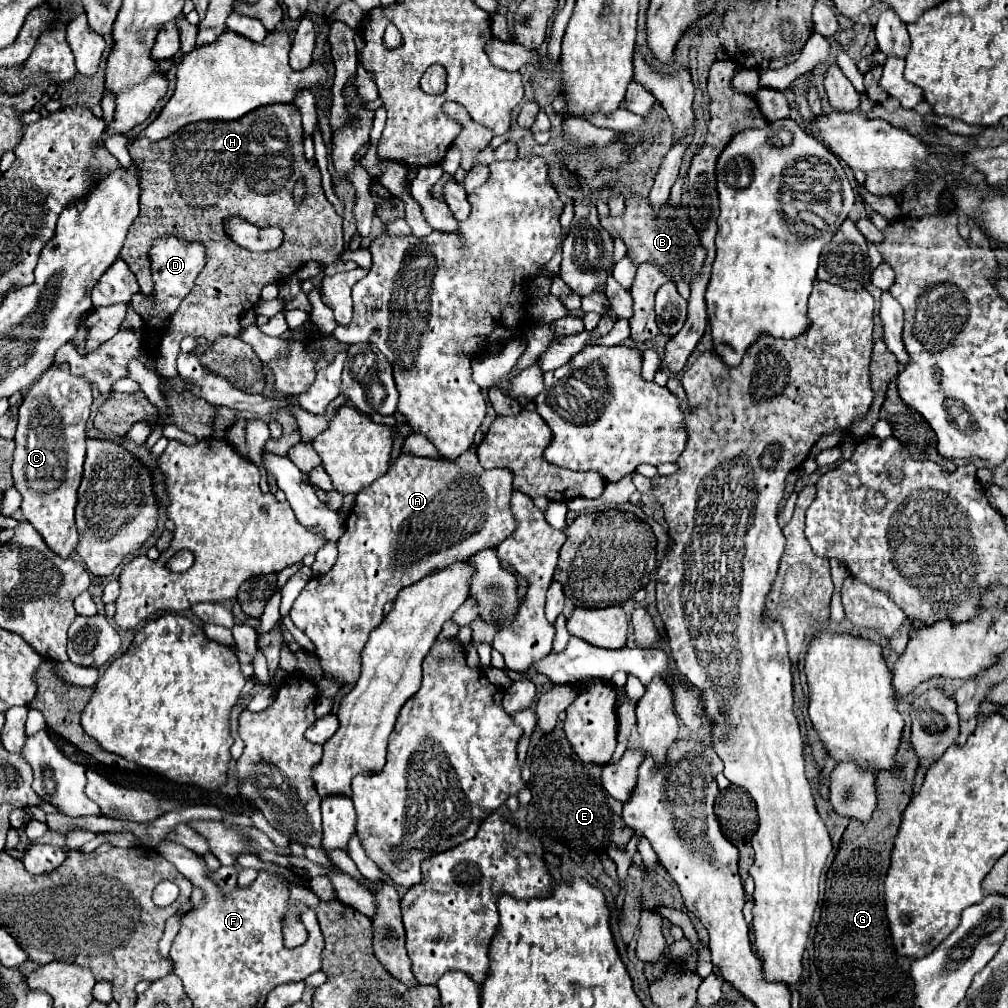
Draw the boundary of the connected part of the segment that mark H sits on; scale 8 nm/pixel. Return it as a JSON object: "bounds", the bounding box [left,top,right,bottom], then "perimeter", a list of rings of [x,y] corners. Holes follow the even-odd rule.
{"bounds":[120,105,352,377],"perimeter":[[[268,105],[268,107],[260,107],[260,109],[256,109],[256,111],[244,115],[244,117],[240,117],[240,119],[236,119],[236,121],[196,121],[196,123],[184,125],[180,131],[176,131],[174,135],[170,135],[170,137],[166,137],[166,139],[162,139],[162,141],[158,141],[158,143],[152,143],[152,149],[158,149],[158,159],[136,159],[136,161],[142,161],[140,215],[134,219],[130,231],[128,231],[128,237],[126,237],[126,241],[124,241],[124,247],[122,247],[122,251],[120,251],[120,257],[126,261],[126,265],[130,267],[130,271],[136,275],[136,281],[138,281],[138,285],[140,285],[140,291],[142,291],[144,295],[150,295],[150,293],[152,293],[152,275],[150,275],[150,263],[148,263],[148,247],[152,247],[152,243],[154,243],[156,239],[168,237],[168,235],[176,235],[176,237],[180,237],[180,239],[184,237],[186,243],[190,243],[190,241],[204,243],[204,247],[206,247],[206,251],[208,251],[208,263],[206,263],[204,271],[198,275],[194,291],[188,293],[188,295],[184,297],[182,305],[180,305],[178,311],[176,311],[176,317],[170,319],[170,323],[172,323],[172,325],[170,325],[170,333],[168,333],[168,335],[162,339],[162,343],[160,343],[160,349],[158,349],[158,355],[156,355],[156,371],[158,371],[162,377],[172,377],[172,375],[176,375],[176,371],[172,371],[172,369],[176,367],[178,343],[180,343],[186,335],[196,335],[196,337],[202,337],[202,339],[204,339],[204,343],[198,347],[198,353],[200,353],[200,355],[202,355],[202,351],[210,349],[212,343],[214,343],[220,335],[236,337],[236,335],[240,333],[240,329],[242,329],[242,327],[240,327],[240,315],[242,315],[242,311],[248,311],[248,309],[252,309],[252,307],[258,303],[262,287],[268,285],[268,283],[278,283],[278,281],[288,279],[288,277],[294,275],[294,273],[300,269],[300,265],[304,265],[306,261],[322,261],[322,263],[326,263],[326,265],[328,265],[328,275],[336,275],[338,271],[352,269],[352,261],[342,261],[342,259],[338,259],[338,255],[344,251],[342,219],[336,215],[334,207],[332,207],[332,205],[328,203],[328,199],[324,197],[324,191],[322,191],[322,185],[320,185],[320,171],[318,171],[318,167],[312,167],[312,165],[306,161],[306,157],[304,157],[302,117],[300,117],[300,111],[298,111],[296,105]],[[300,177],[304,177],[304,181],[310,185],[310,205],[304,203],[304,205],[296,207],[296,203],[292,203],[292,183],[296,183],[296,179],[300,179]],[[230,215],[240,215],[242,219],[246,219],[248,223],[252,223],[252,225],[256,225],[256,227],[276,225],[276,227],[284,229],[286,239],[284,239],[282,247],[276,249],[276,251],[266,251],[266,253],[250,253],[250,251],[238,247],[238,245],[224,233],[224,229],[222,229],[224,219],[230,217]]]}

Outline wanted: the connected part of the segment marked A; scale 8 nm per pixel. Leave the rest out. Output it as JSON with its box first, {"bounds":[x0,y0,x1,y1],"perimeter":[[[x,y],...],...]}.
{"bounds":[290,449,516,683],"perimeter":[[[468,449],[464,451],[456,461],[442,461],[442,459],[428,459],[428,457],[416,457],[416,455],[406,455],[406,453],[400,453],[400,457],[390,465],[388,473],[380,479],[376,479],[372,485],[368,485],[366,489],[362,489],[358,495],[356,495],[356,503],[352,507],[352,511],[348,513],[348,519],[346,519],[346,533],[338,539],[338,561],[336,565],[326,573],[326,575],[320,575],[320,577],[312,577],[306,587],[300,591],[300,595],[296,597],[292,609],[290,609],[290,619],[294,621],[294,625],[298,629],[304,631],[306,637],[310,637],[310,641],[316,645],[316,655],[320,657],[320,665],[324,669],[324,677],[328,679],[336,679],[338,683],[356,683],[356,679],[360,677],[360,669],[362,669],[362,649],[368,641],[368,635],[382,623],[382,617],[384,617],[384,603],[396,599],[396,595],[400,593],[400,589],[404,587],[410,587],[414,583],[418,583],[420,579],[424,579],[426,575],[438,571],[440,567],[448,567],[452,565],[454,561],[462,561],[462,559],[468,559],[468,555],[474,555],[476,551],[480,551],[482,547],[492,547],[492,545],[500,545],[504,539],[508,539],[512,535],[512,531],[516,531],[516,521],[514,521],[514,515],[510,511],[510,497],[512,497],[512,473],[510,471],[504,471],[504,469],[484,469],[480,467],[478,463],[478,455],[476,455],[476,449]]]}

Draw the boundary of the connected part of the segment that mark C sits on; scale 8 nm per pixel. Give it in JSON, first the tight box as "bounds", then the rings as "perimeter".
{"bounds":[12,367,92,559],"perimeter":[[[50,367],[24,395],[18,415],[16,451],[12,463],[14,487],[22,493],[22,513],[44,537],[46,545],[68,559],[78,545],[74,523],[76,491],[82,479],[86,451],[86,421],[92,407],[92,385],[68,371],[68,367]]]}

